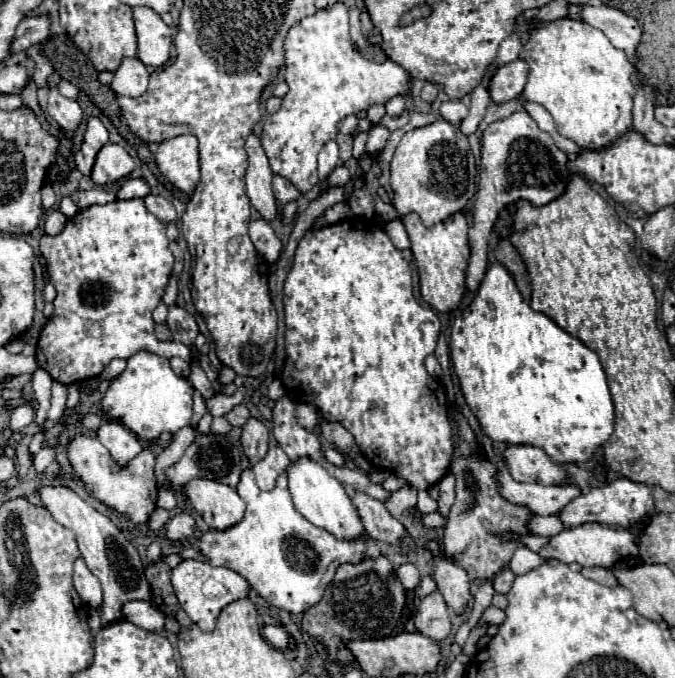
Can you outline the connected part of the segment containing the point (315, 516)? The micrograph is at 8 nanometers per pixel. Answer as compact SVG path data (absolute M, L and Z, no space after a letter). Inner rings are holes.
M307 456L293 460L287 466L287 478L289 478L289 492L293 496L295 510L305 516L311 524L335 534L337 538L363 538L365 530L359 522L359 516L355 514L355 508L351 504L351 498L347 496L343 484L333 478L327 468L323 468L321 462L311 460Z

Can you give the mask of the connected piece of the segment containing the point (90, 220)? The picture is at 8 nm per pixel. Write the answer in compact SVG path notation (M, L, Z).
M141 198L115 200L111 204L79 210L73 218L67 220L59 234L43 234L39 240L39 250L47 262L49 282L55 286L57 296L53 300L53 316L45 322L37 342L35 358L39 368L49 372L55 382L69 386L85 378L95 378L113 358L127 360L139 350L149 350L165 358L181 356L183 360L189 360L191 350L185 344L161 342L153 334L155 322L151 312L161 302L173 270L173 254L167 246L169 240L165 236L165 224L145 208Z

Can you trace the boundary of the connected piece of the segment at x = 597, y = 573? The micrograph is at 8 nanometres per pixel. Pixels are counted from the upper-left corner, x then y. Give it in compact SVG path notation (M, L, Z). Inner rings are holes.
M593 566L593 568L583 568L581 574L583 574L585 578L589 578L589 580L595 580L595 582L599 582L599 584L605 584L605 586L615 586L615 584L617 584L613 572L607 570L607 568L597 568L597 566Z

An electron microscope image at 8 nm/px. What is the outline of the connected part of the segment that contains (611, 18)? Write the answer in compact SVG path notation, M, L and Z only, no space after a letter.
M589 4L581 6L579 14L583 22L599 28L615 48L623 50L631 58L631 62L635 62L635 48L641 38L641 28L631 16L615 8L607 8L607 6L597 8Z

